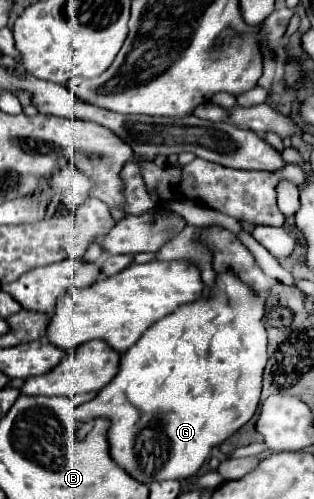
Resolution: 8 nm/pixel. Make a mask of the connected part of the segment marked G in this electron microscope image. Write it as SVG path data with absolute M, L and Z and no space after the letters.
M217 275L213 299L183 305L169 317L163 317L149 327L141 339L121 355L119 373L97 393L89 403L75 407L75 429L69 431L71 441L79 443L97 417L109 421L107 439L109 453L121 469L125 469L139 483L153 483L165 479L195 477L209 457L213 447L219 447L227 437L239 431L257 411L261 397L263 369L267 363L267 337L263 327L263 301L253 301L233 277Z

